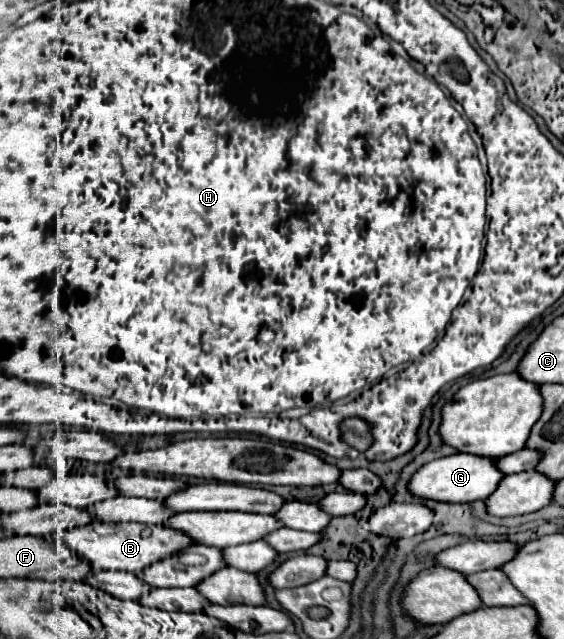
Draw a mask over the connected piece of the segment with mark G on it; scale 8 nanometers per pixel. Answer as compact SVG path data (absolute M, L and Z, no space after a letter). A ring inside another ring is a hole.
M453 454L447 458L437 458L425 466L421 466L409 480L407 490L415 498L423 500L437 500L437 502L449 502L449 504L465 504L465 502L475 502L475 500L485 500L503 474L495 468L493 458L481 458L473 454Z

